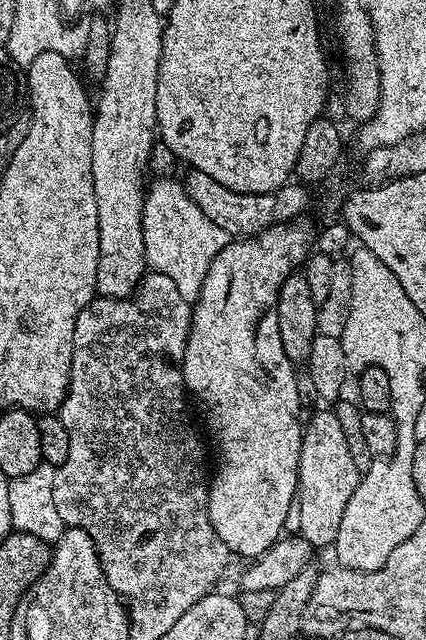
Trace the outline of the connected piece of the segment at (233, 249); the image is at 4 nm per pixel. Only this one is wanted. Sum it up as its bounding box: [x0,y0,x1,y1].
[182,221,312,561]

